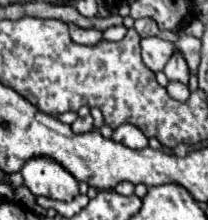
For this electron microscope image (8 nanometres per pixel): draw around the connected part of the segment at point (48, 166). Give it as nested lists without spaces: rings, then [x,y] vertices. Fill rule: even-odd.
[[[30,158],[22,166],[20,174],[34,196],[46,196],[62,202],[70,202],[78,196],[78,180],[52,158]]]

